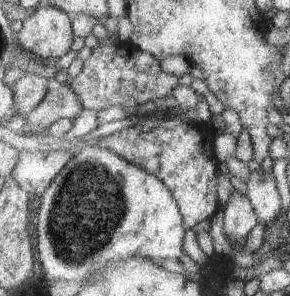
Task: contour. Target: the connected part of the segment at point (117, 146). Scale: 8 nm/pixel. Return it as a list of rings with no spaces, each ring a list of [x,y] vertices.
[[[175,115],[171,118],[148,117],[93,144],[112,150],[126,161],[142,166],[148,173],[161,178],[177,198],[186,229],[189,230],[200,221],[210,220],[220,206],[216,177],[220,161],[214,151],[215,136],[215,129],[208,123],[198,124],[187,120],[184,115]]]

